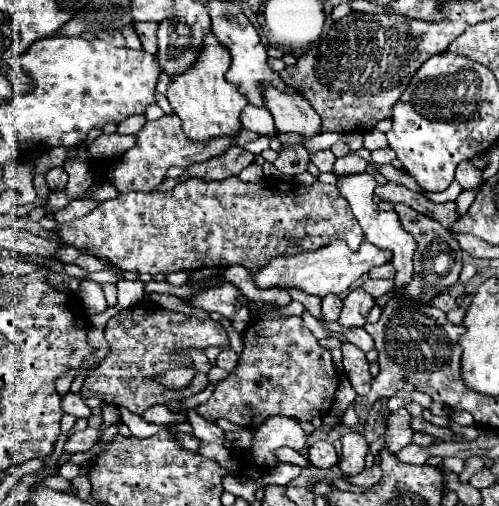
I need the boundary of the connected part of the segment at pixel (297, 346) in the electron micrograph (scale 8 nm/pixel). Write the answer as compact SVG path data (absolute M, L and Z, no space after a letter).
M290 316L290 318L274 319L266 318L267 323L257 322L253 326L248 326L244 332L244 352L240 356L238 368L234 374L230 374L226 380L218 382L212 398L198 406L198 412L206 420L218 420L226 418L234 424L240 424L244 428L256 428L260 420L266 420L268 416L274 414L284 414L292 416L298 420L312 420L314 416L326 416L334 404L334 394L340 386L340 376L334 368L334 362L330 358L330 352L318 344L318 340L312 336L308 328L304 328L304 322L300 316Z

